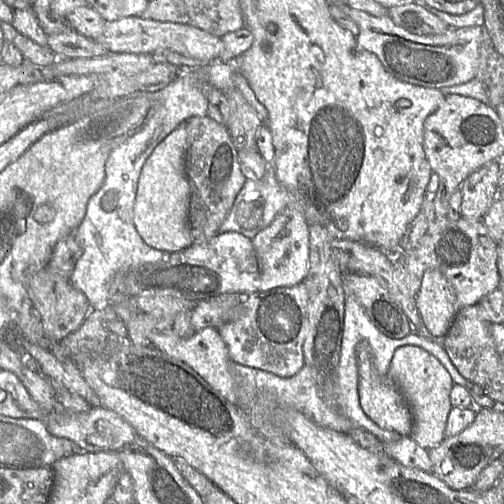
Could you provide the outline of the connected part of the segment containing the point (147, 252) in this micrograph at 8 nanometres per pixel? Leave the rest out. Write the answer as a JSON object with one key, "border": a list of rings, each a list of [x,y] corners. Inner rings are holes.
{"border":[[[180,66],[178,77],[156,92],[137,92],[151,103],[145,123],[123,143],[114,148],[105,165],[105,179],[101,188],[90,198],[84,219],[73,232],[82,248],[82,255],[69,277],[71,284],[88,299],[92,309],[103,308],[109,303],[109,284],[119,272],[156,264],[168,254],[148,246],[134,224],[134,204],[142,167],[155,147],[184,121],[191,117],[204,117],[208,113],[208,101],[204,85],[211,85],[201,68]]]}

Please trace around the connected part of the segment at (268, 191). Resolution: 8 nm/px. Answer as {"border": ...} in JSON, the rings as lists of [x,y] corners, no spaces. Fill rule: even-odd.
{"border":[[[268,165],[267,172],[261,180],[246,180],[233,203],[230,213],[221,224],[218,234],[238,232],[253,239],[259,231],[270,225],[283,209],[292,206],[292,204],[299,204],[298,197],[281,185],[274,167]],[[249,200],[264,201],[261,221],[253,229],[241,227],[236,219],[240,204]]]}

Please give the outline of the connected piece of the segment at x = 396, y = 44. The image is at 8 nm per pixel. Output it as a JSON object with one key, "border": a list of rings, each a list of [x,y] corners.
{"border":[[[337,5],[359,27],[357,45],[375,54],[385,70],[396,79],[426,88],[444,88],[463,84],[476,77],[482,41],[491,39],[482,26],[449,28],[443,34],[416,35],[396,25],[389,15],[374,16],[350,7]]]}

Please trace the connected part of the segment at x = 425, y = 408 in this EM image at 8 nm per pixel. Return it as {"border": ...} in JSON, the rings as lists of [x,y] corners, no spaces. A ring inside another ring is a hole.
{"border":[[[418,346],[396,349],[390,362],[387,377],[399,388],[413,415],[410,437],[422,448],[429,450],[439,445],[445,437],[445,427],[452,404],[450,392],[453,380],[444,366],[433,355]]]}

